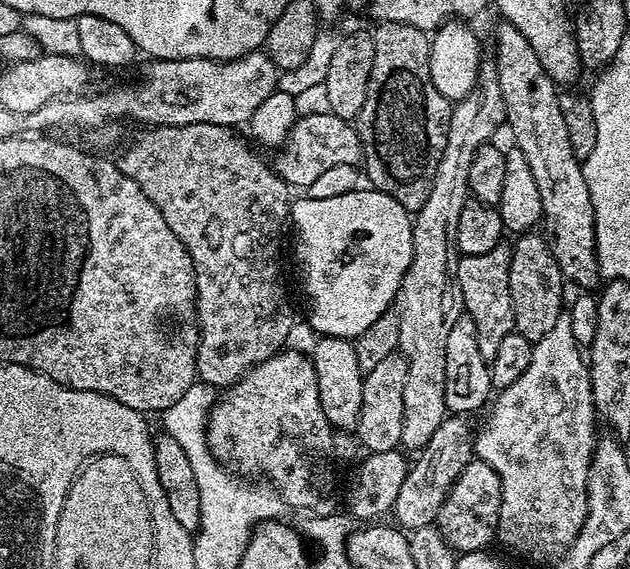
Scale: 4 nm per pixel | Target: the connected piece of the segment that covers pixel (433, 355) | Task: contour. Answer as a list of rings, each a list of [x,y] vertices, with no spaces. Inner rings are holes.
[[[493,62],[482,63],[477,75],[477,85],[463,99],[452,105],[447,130],[447,146],[443,150],[443,158],[439,158],[439,166],[435,170],[435,178],[431,182],[431,194],[427,202],[412,217],[413,221],[413,261],[407,266],[407,274],[403,274],[403,282],[397,291],[395,311],[399,318],[399,342],[397,347],[407,362],[407,386],[403,390],[403,434],[400,447],[405,450],[424,448],[426,442],[439,430],[445,421],[445,387],[447,386],[447,337],[455,327],[455,321],[463,314],[461,291],[457,281],[457,231],[459,230],[459,214],[463,214],[463,206],[470,203],[469,175],[471,174],[471,158],[475,158],[475,150],[479,146],[490,143],[497,131],[502,131],[506,123],[503,90],[499,90],[497,65]]]

